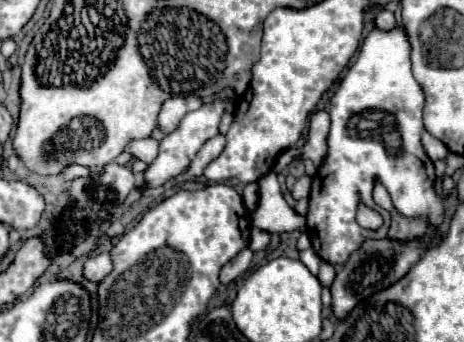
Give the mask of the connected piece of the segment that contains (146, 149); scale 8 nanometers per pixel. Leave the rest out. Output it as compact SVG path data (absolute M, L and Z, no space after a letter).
M141 138L141 140L131 140L129 146L125 148L133 158L143 160L145 164L151 164L157 158L159 142L155 138Z

